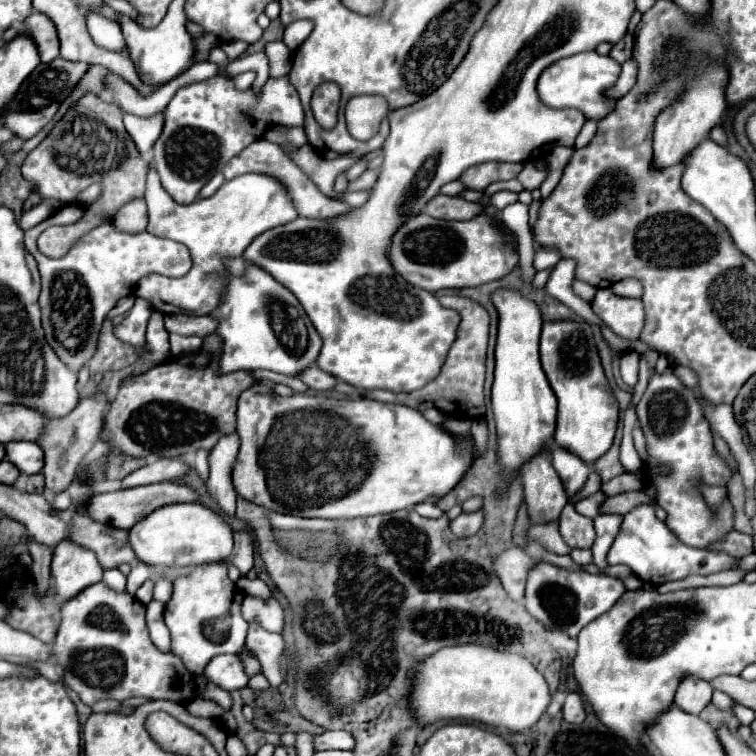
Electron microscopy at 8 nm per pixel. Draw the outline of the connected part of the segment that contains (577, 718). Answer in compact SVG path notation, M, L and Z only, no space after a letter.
M568 693L566 695L566 703L562 709L562 717L568 723L584 723L586 719L586 711L584 711L584 703L580 693Z

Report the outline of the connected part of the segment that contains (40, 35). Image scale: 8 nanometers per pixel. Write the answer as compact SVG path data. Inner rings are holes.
M32 11L32 15L26 19L26 31L32 31L32 39L36 39L42 63L50 63L52 59L60 57L60 39L52 19Z

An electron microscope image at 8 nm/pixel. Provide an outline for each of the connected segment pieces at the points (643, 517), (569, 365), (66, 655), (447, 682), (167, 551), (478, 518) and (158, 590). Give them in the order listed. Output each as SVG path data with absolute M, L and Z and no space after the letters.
M640 505L624 515L624 523L616 535L614 545L606 555L606 561L608 565L618 565L618 563L628 565L638 579L650 585L684 579L688 575L712 575L718 571L728 571L738 567L738 559L724 551L692 549L680 543L680 539L668 529L668 525L658 521L654 507L650 505Z
M586 321L544 323L540 359L548 383L558 397L554 443L580 457L584 463L592 465L612 447L612 439L618 427L618 401L604 375L592 327Z
M94 583L84 593L76 595L72 601L62 605L62 627L58 627L56 641L52 645L54 663L64 673L64 683L80 695L86 705L94 705L100 699L116 699L124 701L130 697L150 697L150 699L170 699L178 703L186 703L194 697L194 677L188 669L176 659L176 655L162 653L154 647L148 637L148 629L144 623L146 605L138 603L128 593L114 593L106 583Z
M464 645L464 647L444 647L444 651L436 651L418 663L410 677L414 679L414 693L410 697L410 707L418 723L428 725L438 719L470 719L478 723L486 723L492 727L502 727L510 731L530 729L540 715L546 711L550 703L550 691L544 677L534 669L534 665L520 655L502 655L496 649L480 647L480 645Z
M200 503L158 507L128 531L128 541L136 559L150 567L196 567L202 563L224 561L234 545L232 531L224 519Z
M476 511L476 513L462 513L460 517L456 517L454 521L450 521L450 529L452 533L458 537L458 539L464 539L464 537L472 537L480 525L482 525L482 511Z
M160 579L156 581L156 587L154 587L154 599L160 601L162 605L166 605L170 599L172 599L172 581L170 579Z

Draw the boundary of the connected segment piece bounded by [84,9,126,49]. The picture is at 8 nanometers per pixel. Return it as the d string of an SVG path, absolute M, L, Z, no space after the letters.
M84 9L84 17L92 39L96 39L100 45L106 45L106 49L122 49L126 45L118 23L112 23L110 19L88 9Z

